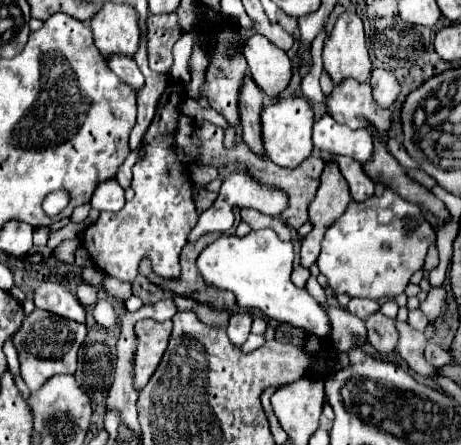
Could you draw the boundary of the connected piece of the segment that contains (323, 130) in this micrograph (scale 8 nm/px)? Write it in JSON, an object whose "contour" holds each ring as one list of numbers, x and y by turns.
{"contour":[[325,112,313,124,313,144,323,152,351,156,359,162,367,162,373,156,373,136,369,130,351,130,337,124,329,112]]}

